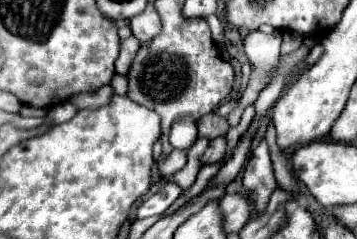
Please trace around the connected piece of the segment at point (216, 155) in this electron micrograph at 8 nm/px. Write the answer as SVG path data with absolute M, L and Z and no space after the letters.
M218 137L218 139L212 139L206 153L200 157L200 167L204 165L210 165L210 163L218 163L226 153L226 139L224 137Z

